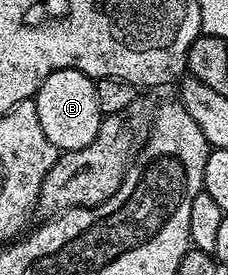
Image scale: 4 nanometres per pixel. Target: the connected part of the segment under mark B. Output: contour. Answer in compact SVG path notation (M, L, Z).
M60 69L51 71L47 79L39 87L36 98L39 111L39 123L43 127L43 135L51 139L51 143L59 151L82 149L99 135L101 118L99 99L95 99L94 78L78 69Z

